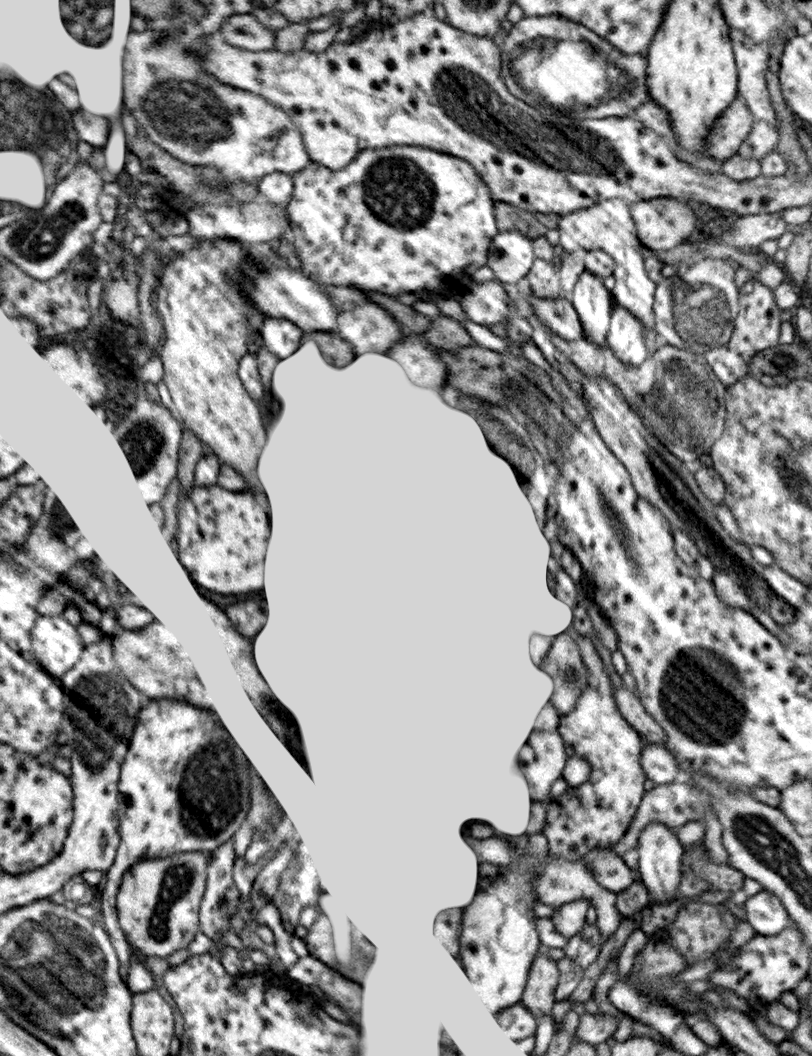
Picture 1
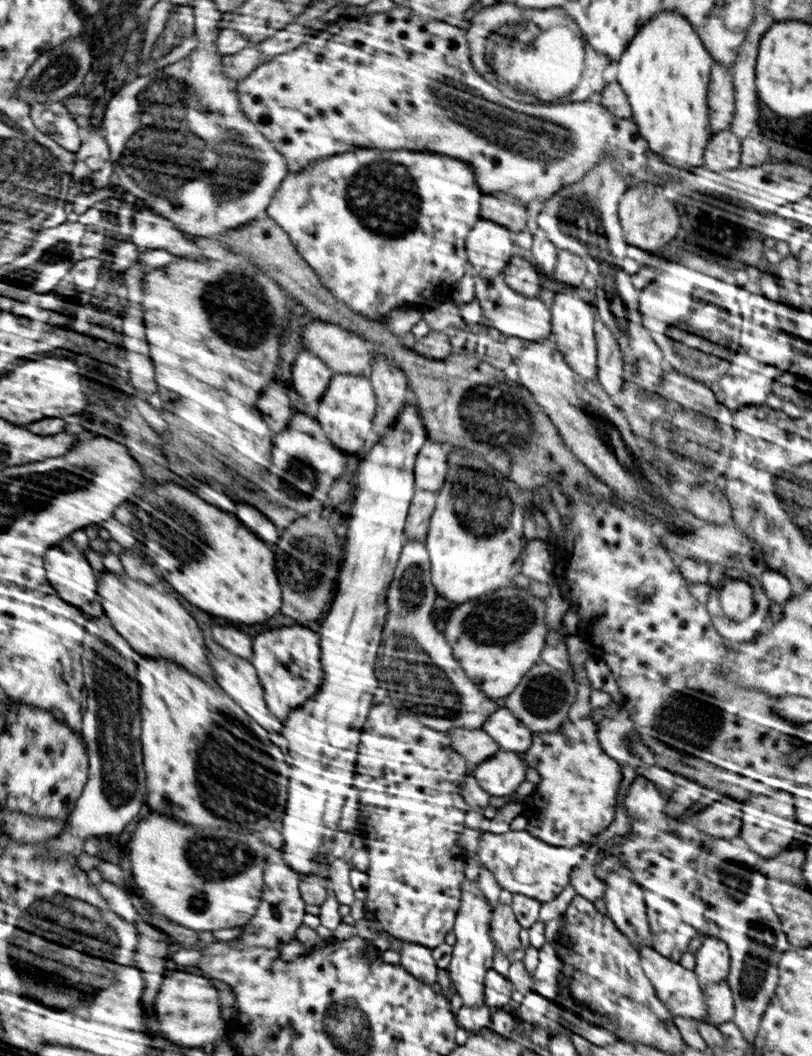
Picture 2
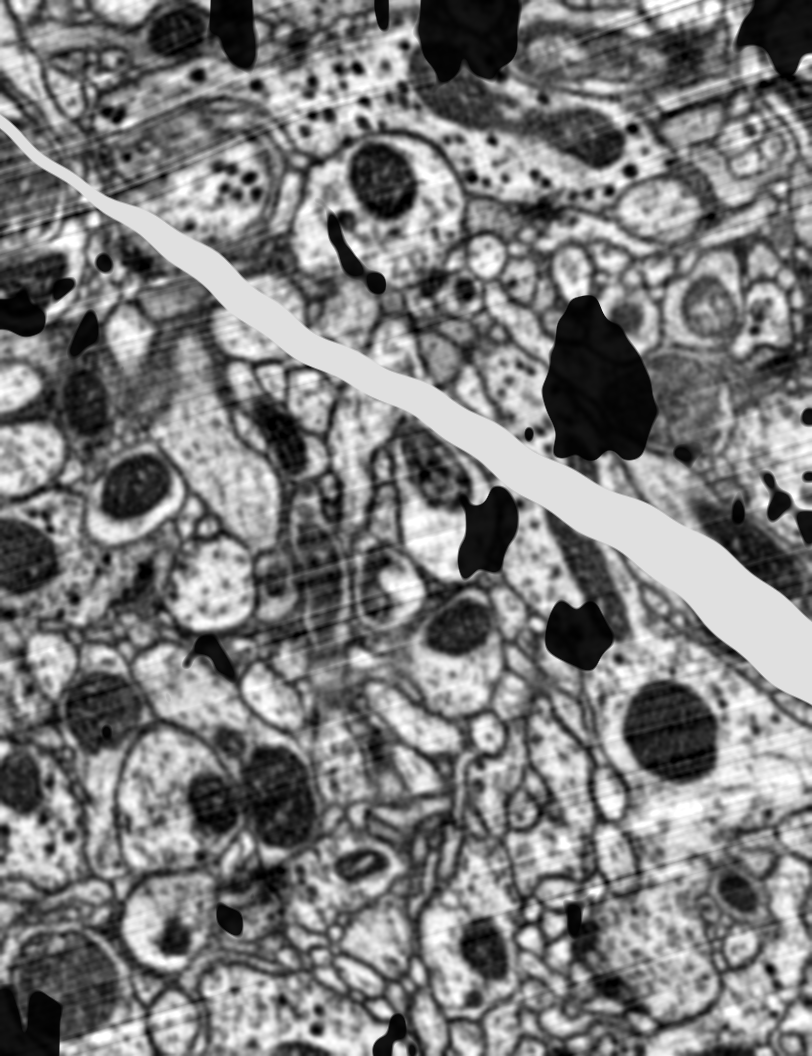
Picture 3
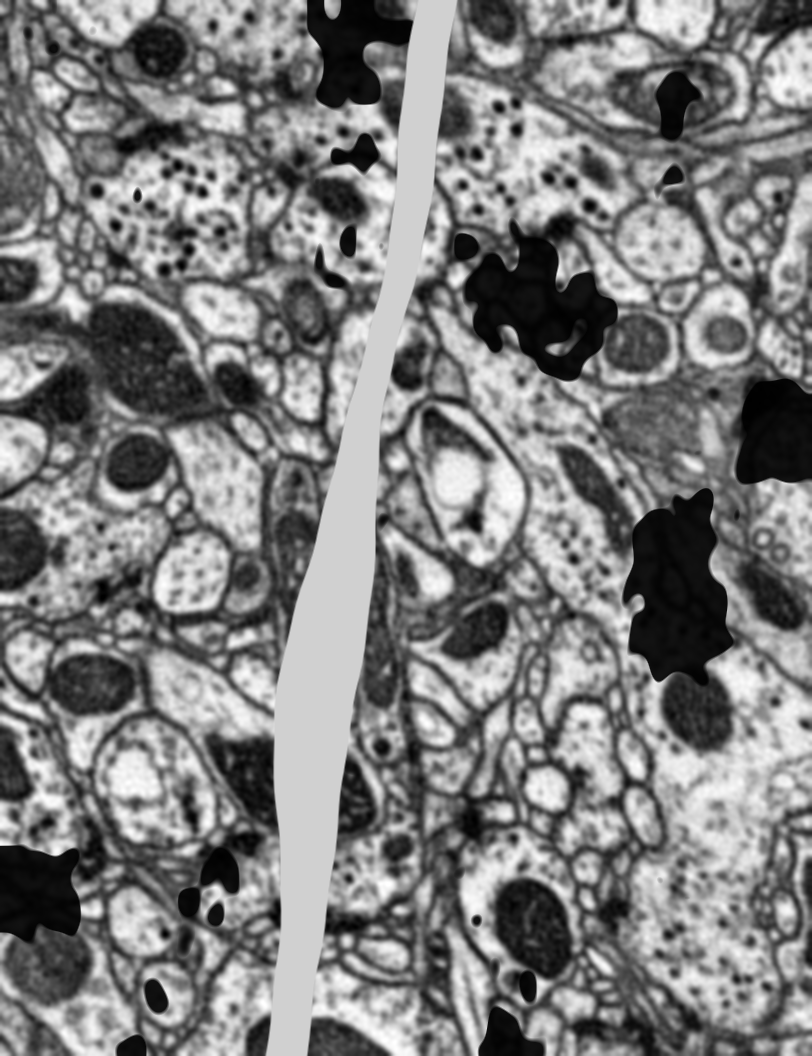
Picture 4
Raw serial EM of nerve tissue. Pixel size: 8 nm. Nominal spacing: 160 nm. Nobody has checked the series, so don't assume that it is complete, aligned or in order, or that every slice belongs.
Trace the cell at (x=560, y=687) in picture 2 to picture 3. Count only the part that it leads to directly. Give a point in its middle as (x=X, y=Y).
(x=512, y=700)

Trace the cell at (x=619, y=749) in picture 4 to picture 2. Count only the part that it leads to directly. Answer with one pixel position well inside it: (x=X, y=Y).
(x=661, y=855)

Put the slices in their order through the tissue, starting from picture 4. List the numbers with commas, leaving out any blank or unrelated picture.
4, 3, 1, 2

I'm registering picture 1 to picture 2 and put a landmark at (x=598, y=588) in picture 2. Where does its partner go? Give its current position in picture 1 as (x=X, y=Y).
(x=611, y=556)

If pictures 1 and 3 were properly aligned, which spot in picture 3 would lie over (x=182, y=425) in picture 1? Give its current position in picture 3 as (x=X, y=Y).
(x=167, y=472)

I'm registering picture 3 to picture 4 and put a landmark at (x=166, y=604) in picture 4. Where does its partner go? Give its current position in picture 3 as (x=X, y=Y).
(x=190, y=623)

